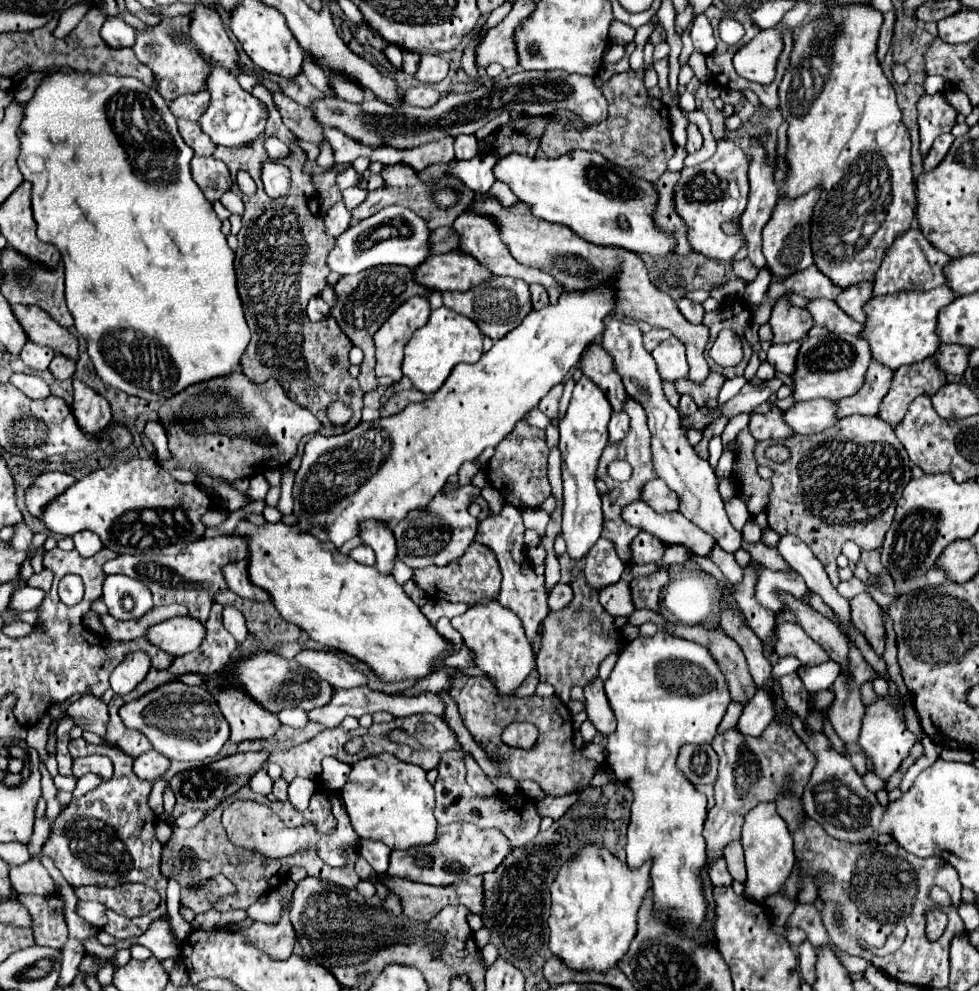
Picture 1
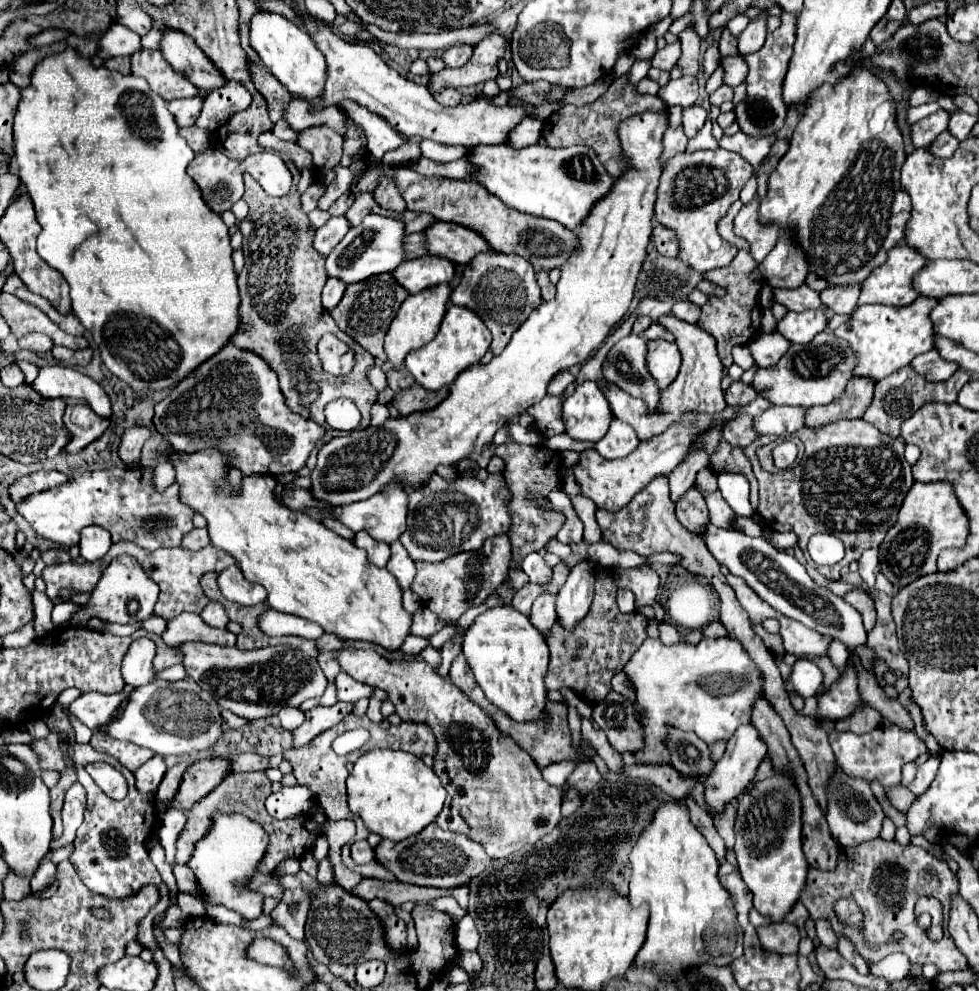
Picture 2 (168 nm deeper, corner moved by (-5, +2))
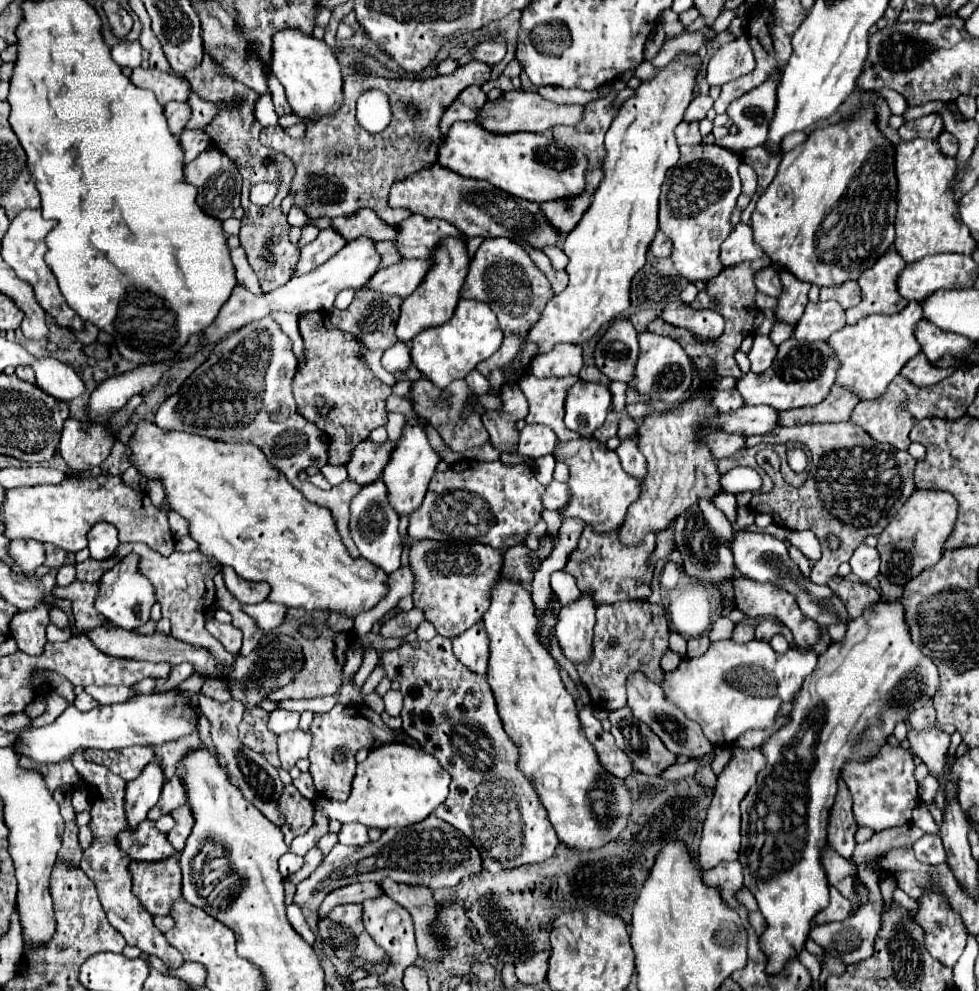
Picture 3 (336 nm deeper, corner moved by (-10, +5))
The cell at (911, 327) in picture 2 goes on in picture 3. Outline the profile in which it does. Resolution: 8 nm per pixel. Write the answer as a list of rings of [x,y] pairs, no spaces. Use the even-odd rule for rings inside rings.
[[[909,301],[909,305],[895,315],[869,315],[857,321],[855,325],[845,325],[835,331],[829,341],[839,355],[841,369],[837,383],[855,391],[861,399],[873,399],[883,395],[893,377],[903,369],[911,357],[921,351],[921,345],[915,337],[915,325],[923,319],[923,307],[919,301]]]

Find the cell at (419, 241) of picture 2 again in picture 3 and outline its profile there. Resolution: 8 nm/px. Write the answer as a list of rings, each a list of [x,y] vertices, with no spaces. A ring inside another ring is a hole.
[[[379,241],[379,243],[377,243],[377,247],[379,247],[381,255],[383,255],[383,267],[389,267],[389,265],[399,263],[399,261],[403,259],[395,243],[383,243],[383,241]]]

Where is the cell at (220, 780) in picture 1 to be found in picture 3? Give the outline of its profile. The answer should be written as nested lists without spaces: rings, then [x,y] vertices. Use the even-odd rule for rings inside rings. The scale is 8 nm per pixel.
[[[175,775],[175,777],[171,777],[169,781],[165,781],[163,795],[161,795],[159,803],[149,811],[147,819],[157,821],[161,815],[171,813],[171,811],[175,811],[177,807],[181,807],[181,805],[185,805],[185,803],[187,803],[187,789],[185,789],[185,785],[183,785],[181,775]]]

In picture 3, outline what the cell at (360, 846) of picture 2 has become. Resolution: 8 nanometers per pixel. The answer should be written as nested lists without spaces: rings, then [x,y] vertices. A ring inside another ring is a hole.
[[[349,823],[343,825],[339,831],[339,843],[343,845],[353,845],[353,847],[361,847],[369,843],[369,835],[367,835],[367,827],[359,825],[359,823]]]

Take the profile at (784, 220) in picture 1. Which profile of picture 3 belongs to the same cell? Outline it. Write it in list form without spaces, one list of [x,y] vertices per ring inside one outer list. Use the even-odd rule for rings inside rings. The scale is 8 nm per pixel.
[[[777,269],[783,285],[783,295],[779,297],[779,309],[775,309],[777,319],[795,325],[799,321],[799,315],[803,313],[807,305],[807,293],[809,293],[809,283],[799,281],[795,275],[789,275],[783,269]]]

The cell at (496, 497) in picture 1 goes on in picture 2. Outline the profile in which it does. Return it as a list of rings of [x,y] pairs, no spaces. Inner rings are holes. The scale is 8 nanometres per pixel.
[[[502,534],[486,540],[476,554],[462,552],[442,562],[416,562],[418,572],[412,582],[412,590],[440,620],[450,622],[448,626],[454,626],[454,622],[458,622],[468,608],[482,604],[506,580],[510,556],[510,540],[506,534]]]

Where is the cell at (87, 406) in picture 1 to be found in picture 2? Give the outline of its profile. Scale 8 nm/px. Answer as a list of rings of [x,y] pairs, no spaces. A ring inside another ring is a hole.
[[[68,404],[64,412],[64,426],[70,432],[70,442],[64,450],[68,454],[78,454],[104,434],[110,420],[100,418],[88,404]]]

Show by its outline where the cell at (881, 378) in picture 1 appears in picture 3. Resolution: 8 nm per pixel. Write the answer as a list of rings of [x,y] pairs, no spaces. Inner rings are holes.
[[[835,383],[823,403],[819,403],[815,407],[799,407],[799,409],[791,409],[791,411],[781,411],[783,419],[779,419],[779,425],[791,427],[791,425],[805,425],[805,423],[847,421],[859,401],[861,399],[855,393],[851,393],[845,387],[841,387],[839,383]]]

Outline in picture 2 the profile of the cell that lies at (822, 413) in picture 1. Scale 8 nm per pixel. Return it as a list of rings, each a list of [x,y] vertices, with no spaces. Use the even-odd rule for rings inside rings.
[[[770,406],[752,422],[758,434],[786,436],[804,428],[804,408],[798,406]]]

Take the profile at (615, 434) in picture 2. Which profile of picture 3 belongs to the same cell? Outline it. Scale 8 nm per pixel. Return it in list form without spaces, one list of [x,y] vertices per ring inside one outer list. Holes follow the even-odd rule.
[[[621,439],[621,445],[615,449],[615,453],[619,455],[623,469],[643,481],[647,473],[647,465],[645,465],[643,455],[637,449],[637,443],[633,439]]]

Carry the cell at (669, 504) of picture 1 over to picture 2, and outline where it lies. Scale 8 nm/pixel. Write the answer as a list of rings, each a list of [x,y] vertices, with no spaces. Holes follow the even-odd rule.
[[[690,488],[678,500],[678,504],[676,504],[676,518],[686,530],[690,530],[692,534],[702,536],[702,530],[706,530],[706,526],[710,524],[710,518],[708,518],[706,502],[704,502],[702,494],[696,488]]]

